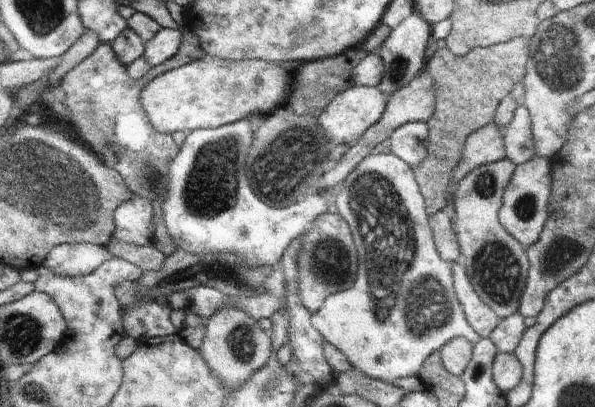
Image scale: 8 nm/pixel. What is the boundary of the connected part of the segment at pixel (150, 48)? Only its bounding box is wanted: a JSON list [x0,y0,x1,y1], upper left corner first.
[143,29,182,67]

